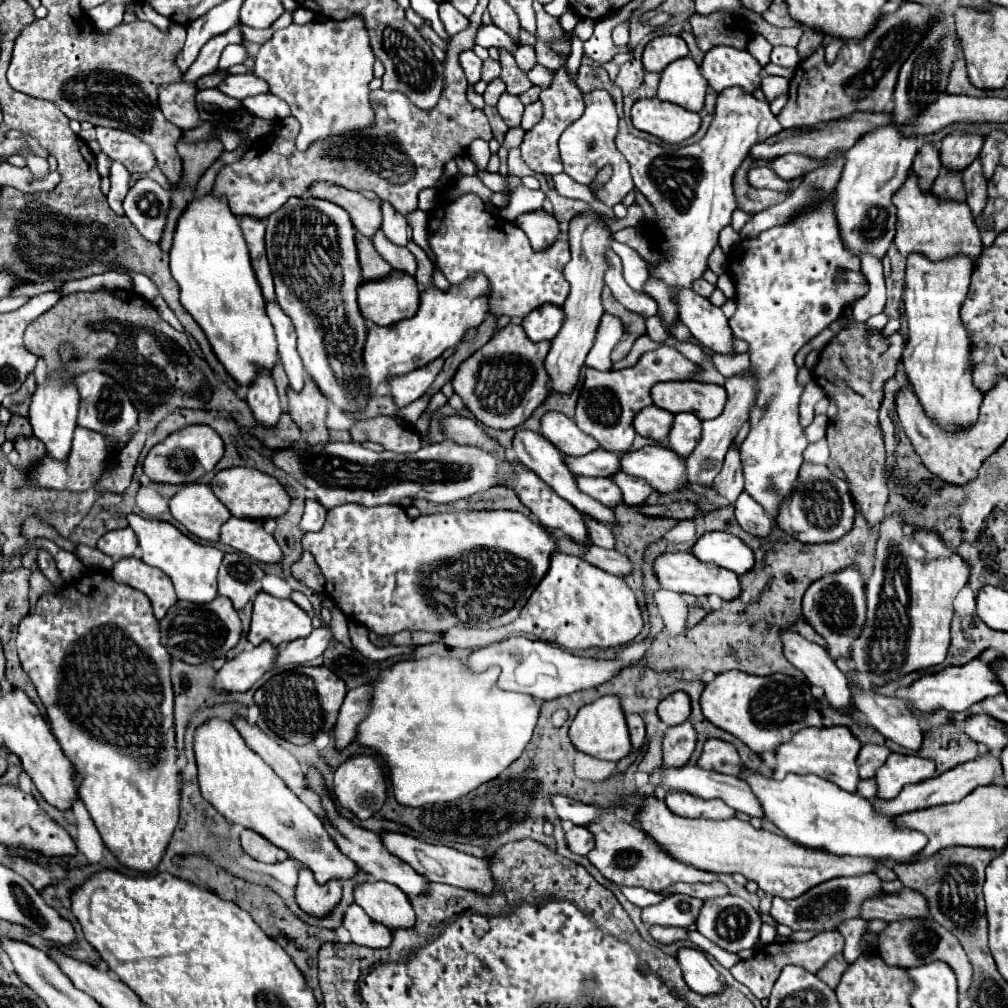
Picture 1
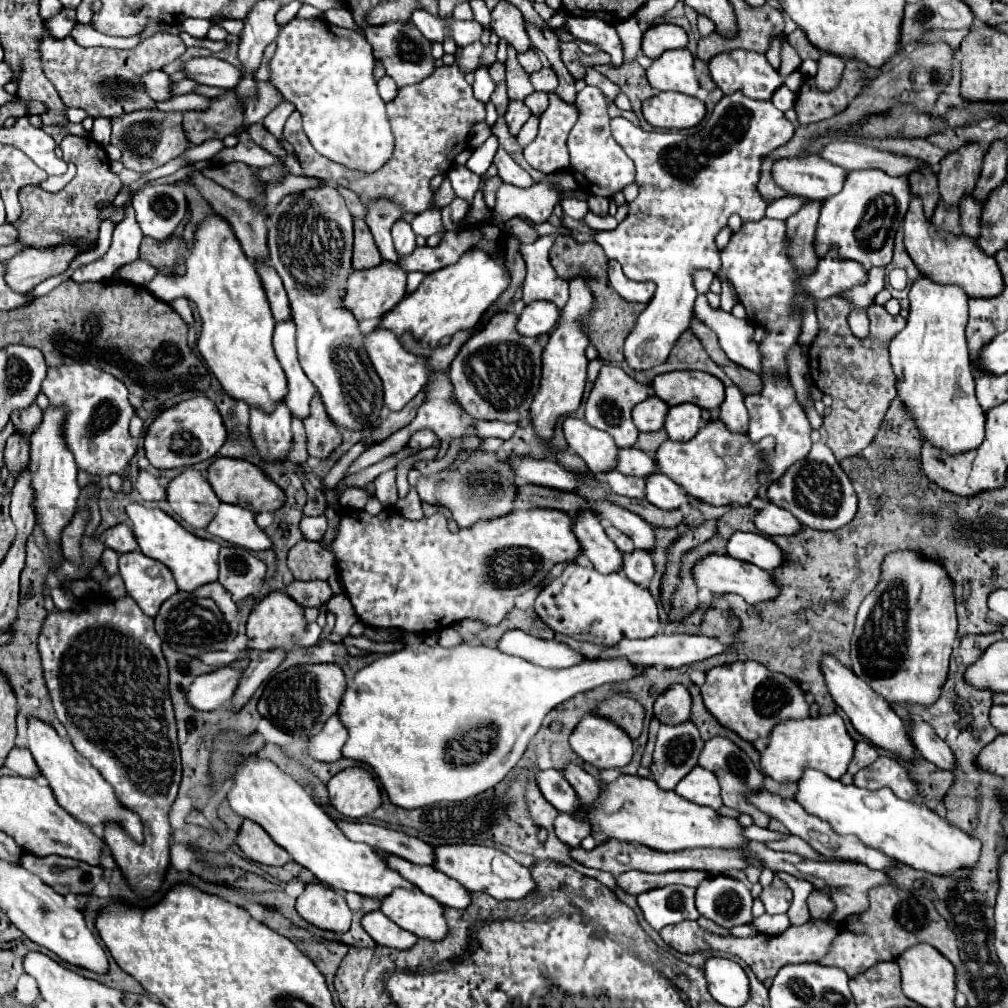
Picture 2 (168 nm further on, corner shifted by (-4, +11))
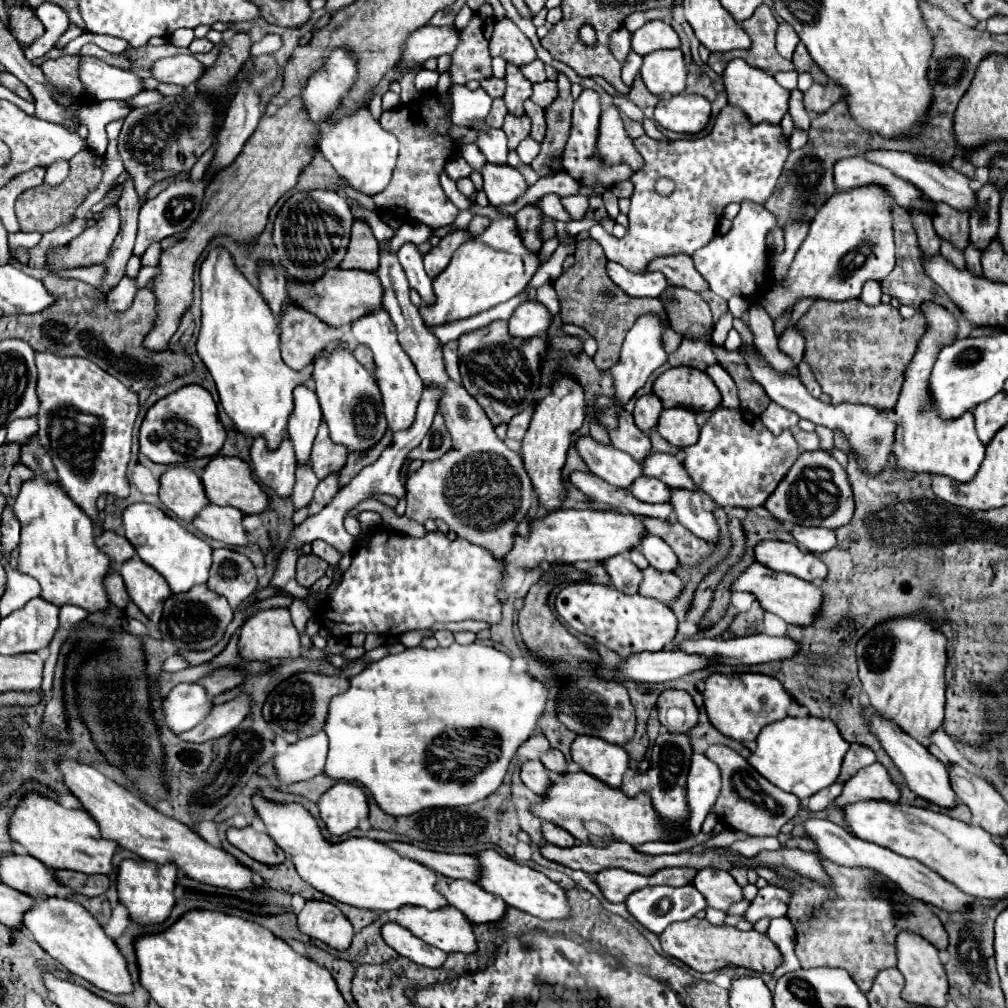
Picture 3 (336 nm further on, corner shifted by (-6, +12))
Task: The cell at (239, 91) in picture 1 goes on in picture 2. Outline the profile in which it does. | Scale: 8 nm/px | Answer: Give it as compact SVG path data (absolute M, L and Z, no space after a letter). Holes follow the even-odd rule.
M216 56L206 58L192 58L182 64L182 72L186 78L194 80L196 84L216 86L216 88L236 88L240 80L240 70L224 60L218 60Z

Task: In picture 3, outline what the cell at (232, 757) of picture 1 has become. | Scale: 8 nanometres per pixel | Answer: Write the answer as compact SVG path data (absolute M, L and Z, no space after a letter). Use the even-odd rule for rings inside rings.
M254 791L252 805L256 815L262 819L266 833L286 855L294 859L298 875L328 897L354 907L378 911L398 909L402 905L420 905L432 911L448 905L434 889L436 873L412 859L400 857L390 847L368 837L350 837L330 843L322 837L318 821L302 803L278 803L266 799L260 791Z

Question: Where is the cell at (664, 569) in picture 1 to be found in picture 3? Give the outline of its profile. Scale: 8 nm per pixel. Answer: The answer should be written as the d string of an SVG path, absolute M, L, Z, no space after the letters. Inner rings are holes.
M754 561L748 569L744 569L734 579L730 591L752 593L758 599L758 603L762 605L764 611L774 613L774 615L782 617L786 623L792 623L792 625L810 625L812 617L820 611L820 603L822 603L822 593L812 583L808 583L804 579L798 579L794 575L776 573L776 571L760 565L758 561Z

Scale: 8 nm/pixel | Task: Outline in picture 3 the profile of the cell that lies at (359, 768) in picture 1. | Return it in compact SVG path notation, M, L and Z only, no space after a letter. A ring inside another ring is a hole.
M338 781L318 801L320 817L332 835L344 835L368 817L368 797L360 785Z

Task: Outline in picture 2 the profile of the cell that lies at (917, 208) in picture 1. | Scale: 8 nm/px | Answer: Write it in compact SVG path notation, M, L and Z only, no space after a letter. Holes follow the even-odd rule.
M912 196L908 214L904 218L904 246L916 264L916 268L938 284L962 286L968 298L994 298L1002 294L1002 272L994 258L986 256L972 238L960 234L952 236L948 232L938 232L930 220L924 218L922 200Z

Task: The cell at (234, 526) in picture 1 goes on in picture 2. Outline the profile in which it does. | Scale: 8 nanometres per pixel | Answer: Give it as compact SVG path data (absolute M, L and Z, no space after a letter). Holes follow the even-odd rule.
M220 504L206 530L216 538L248 550L268 550L272 546L270 538L256 526L254 512L234 504Z

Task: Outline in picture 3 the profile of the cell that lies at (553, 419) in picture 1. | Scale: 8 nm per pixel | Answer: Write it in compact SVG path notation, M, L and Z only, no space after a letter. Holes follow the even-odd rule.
M592 435L578 437L576 451L584 459L588 469L610 485L628 489L632 481L642 475L638 461L634 461L628 453L614 449L612 445L598 443Z

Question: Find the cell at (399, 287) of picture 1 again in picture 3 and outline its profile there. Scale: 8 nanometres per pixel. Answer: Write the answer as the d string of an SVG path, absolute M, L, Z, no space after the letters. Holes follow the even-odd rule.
M330 269L320 281L314 281L314 285L296 285L294 281L290 281L290 297L298 299L304 309L316 313L320 321L338 327L354 323L358 317L364 317L364 313L374 313L382 309L384 287L376 273L368 273L362 269Z

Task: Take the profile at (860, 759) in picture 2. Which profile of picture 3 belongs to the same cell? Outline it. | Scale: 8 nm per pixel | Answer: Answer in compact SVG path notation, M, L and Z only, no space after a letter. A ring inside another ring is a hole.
M852 743L846 757L844 757L844 763L842 763L842 773L838 777L838 781L848 781L858 769L866 767L866 765L872 765L876 761L876 755L870 747L866 745L858 745L858 743Z

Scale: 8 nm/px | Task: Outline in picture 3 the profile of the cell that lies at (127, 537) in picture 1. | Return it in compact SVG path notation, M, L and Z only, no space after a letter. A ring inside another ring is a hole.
M102 531L96 537L96 545L102 553L106 553L116 563L128 561L130 557L136 555L136 549L132 549L132 543L124 535L118 535L116 531Z

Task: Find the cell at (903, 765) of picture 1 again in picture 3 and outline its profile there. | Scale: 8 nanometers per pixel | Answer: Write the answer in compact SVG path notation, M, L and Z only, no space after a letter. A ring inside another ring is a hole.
M880 761L860 769L852 779L848 779L842 795L834 801L834 805L840 807L844 803L856 803L862 799L886 799L886 801L900 799L898 785L892 781L888 769Z

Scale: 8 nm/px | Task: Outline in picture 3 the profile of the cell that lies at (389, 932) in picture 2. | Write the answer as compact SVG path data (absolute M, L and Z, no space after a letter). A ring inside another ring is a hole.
M384 923L382 925L382 939L398 953L398 955L404 955L408 959L412 959L414 963L420 963L420 965L428 965L428 967L440 967L444 963L444 957L446 953L424 943L422 939L414 937L408 929L400 927L398 923Z

